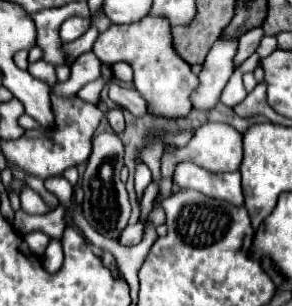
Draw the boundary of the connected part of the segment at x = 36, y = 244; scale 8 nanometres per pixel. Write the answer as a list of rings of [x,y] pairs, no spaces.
[[[29,232],[29,234],[25,236],[25,242],[27,242],[27,246],[31,248],[31,252],[35,252],[37,256],[43,256],[43,254],[45,254],[45,248],[47,248],[49,242],[51,242],[51,238],[49,238],[47,234],[43,234],[43,232]]]

